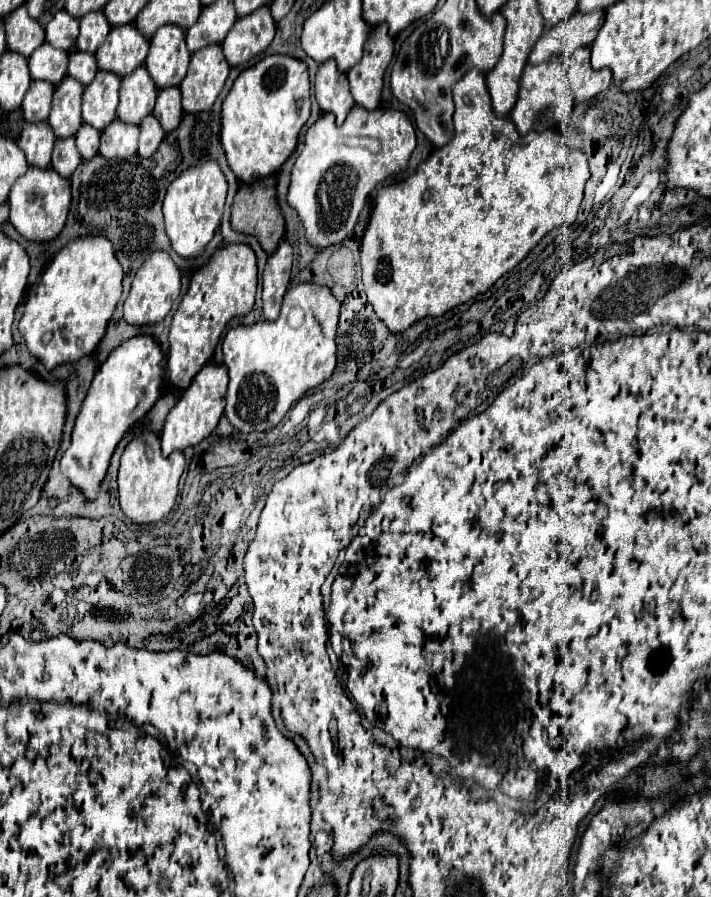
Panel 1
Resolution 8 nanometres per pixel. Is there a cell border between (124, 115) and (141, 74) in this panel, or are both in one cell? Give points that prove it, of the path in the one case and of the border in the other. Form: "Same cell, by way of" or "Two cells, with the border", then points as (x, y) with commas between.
Same cell, by way of (124, 107)

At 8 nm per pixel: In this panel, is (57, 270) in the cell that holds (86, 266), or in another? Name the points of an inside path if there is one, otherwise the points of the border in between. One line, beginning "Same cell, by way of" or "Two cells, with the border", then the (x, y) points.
Same cell, by way of (60, 263)

